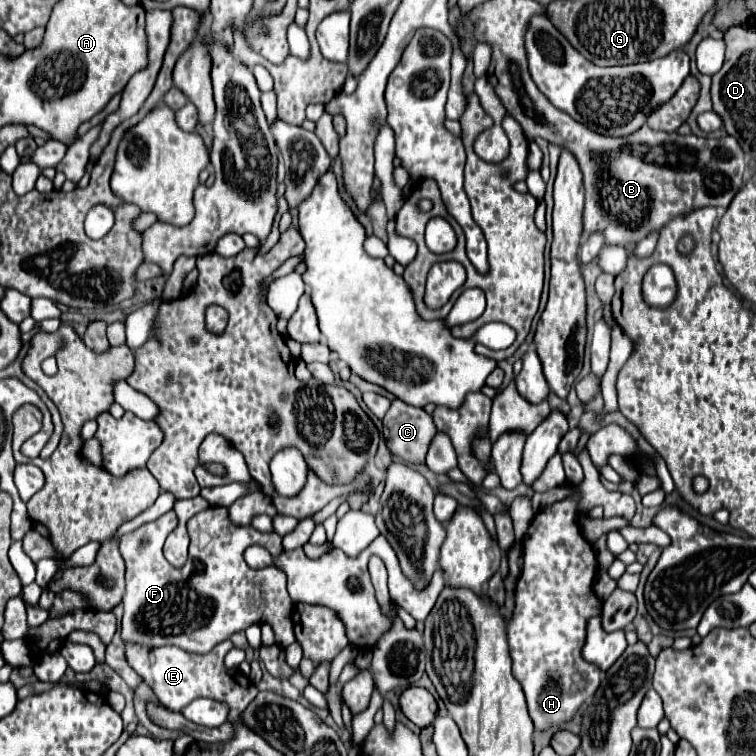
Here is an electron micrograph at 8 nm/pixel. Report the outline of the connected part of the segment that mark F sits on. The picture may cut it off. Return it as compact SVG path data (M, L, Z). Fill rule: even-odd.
M209 507L187 521L187 531L191 537L189 561L181 569L177 569L163 557L165 537L177 527L177 523L179 521L175 511L167 511L157 521L141 525L137 531L123 535L119 541L119 551L127 567L127 589L123 595L125 613L121 621L123 643L135 643L149 649L175 645L189 653L209 653L215 645L227 641L235 631L245 631L253 623L269 623L275 631L275 643L281 647L289 647L295 641L295 635L293 623L289 619L289 609L293 607L293 603L287 595L287 575L275 565L251 569L243 559L243 553L249 545L261 545L273 557L279 557L279 553L283 551L281 535L263 535L255 531L255 527L231 527L225 507Z

